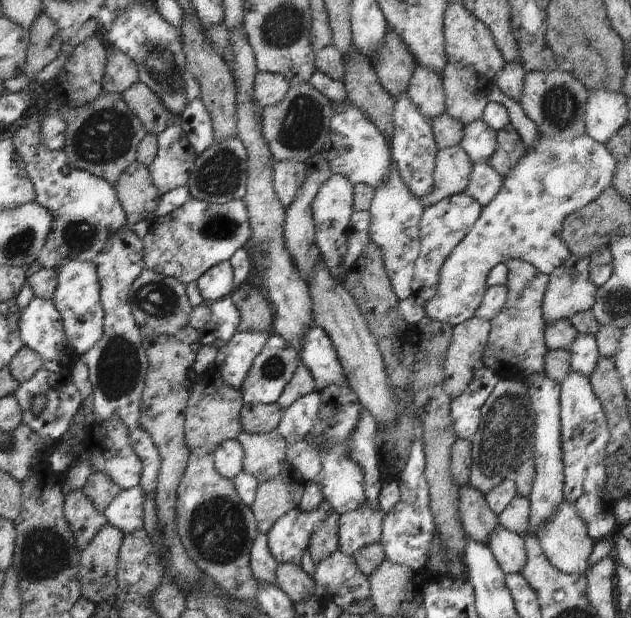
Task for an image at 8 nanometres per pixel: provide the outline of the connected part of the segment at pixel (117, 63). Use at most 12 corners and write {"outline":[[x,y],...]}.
{"outline":[[116,50],[105,64],[105,92],[122,94],[138,82],[138,67]]}

